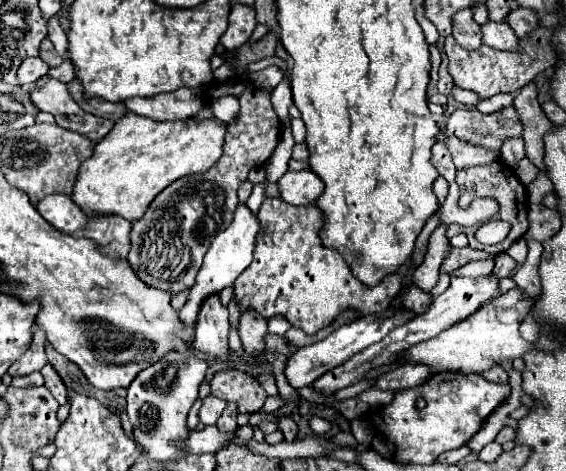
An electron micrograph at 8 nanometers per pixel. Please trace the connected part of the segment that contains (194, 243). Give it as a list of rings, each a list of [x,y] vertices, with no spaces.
[[[231,78],[229,82],[217,84],[205,94],[207,106],[213,98],[235,94],[241,102],[241,112],[235,120],[227,124],[227,136],[223,146],[223,156],[205,174],[185,176],[165,188],[149,204],[147,212],[131,226],[131,252],[127,256],[135,274],[161,290],[173,294],[191,288],[197,272],[201,270],[203,256],[209,244],[221,228],[229,226],[233,218],[233,208],[239,204],[237,188],[255,166],[263,166],[273,154],[279,142],[279,120],[273,112],[269,92],[255,88],[249,80]]]

